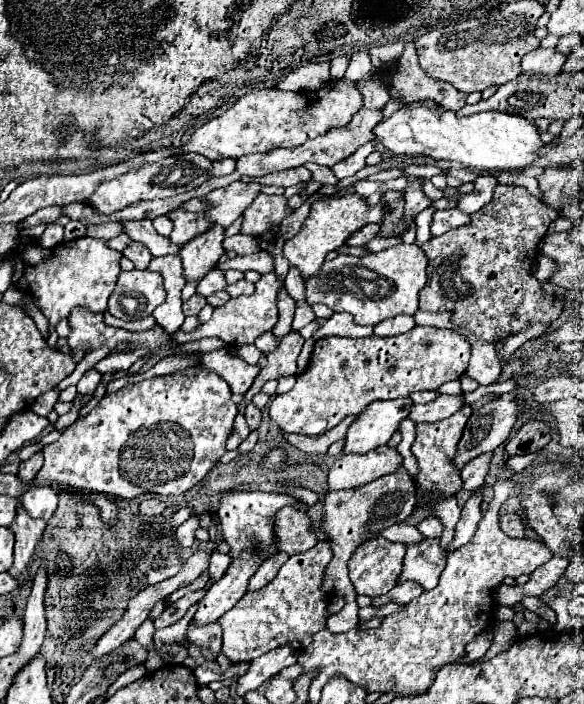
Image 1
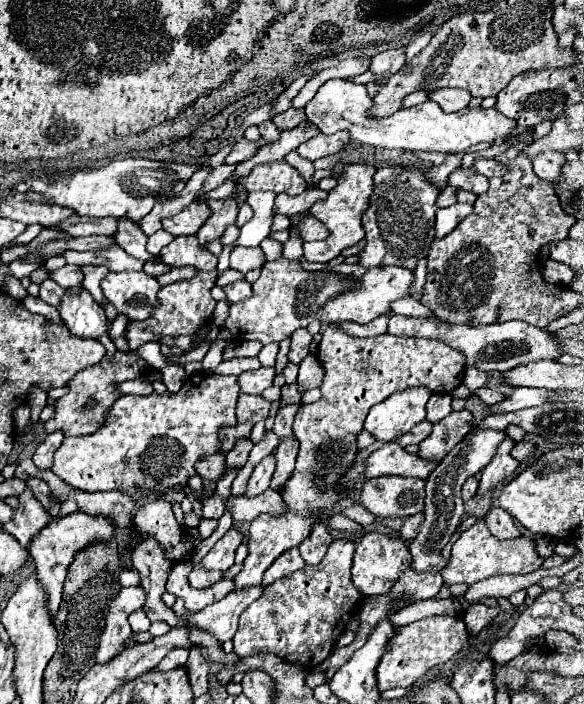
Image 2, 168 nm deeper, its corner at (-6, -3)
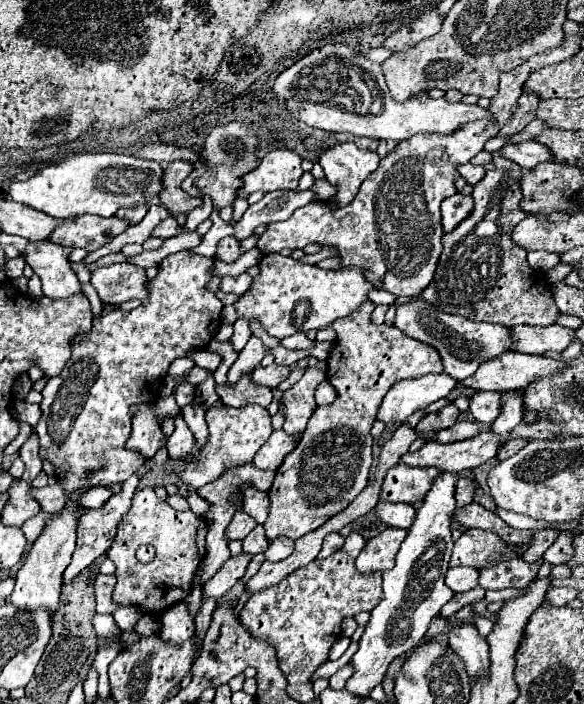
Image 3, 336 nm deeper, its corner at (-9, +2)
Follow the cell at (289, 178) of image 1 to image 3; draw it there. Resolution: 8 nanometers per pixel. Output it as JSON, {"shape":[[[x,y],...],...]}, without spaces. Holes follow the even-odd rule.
{"shape":[[[271,151],[259,163],[257,169],[243,175],[243,191],[275,191],[275,189],[297,189],[299,177],[303,175],[301,157],[295,151]]]}

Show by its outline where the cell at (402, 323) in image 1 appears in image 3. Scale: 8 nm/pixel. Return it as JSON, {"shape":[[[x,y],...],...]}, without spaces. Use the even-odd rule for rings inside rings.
{"shape":[[[423,299],[415,301],[415,303],[407,303],[397,307],[397,317],[395,317],[395,325],[409,337],[429,343],[433,345],[437,351],[441,351],[441,359],[445,363],[445,371],[455,379],[455,381],[463,381],[467,377],[471,377],[479,365],[487,359],[499,357],[505,351],[513,349],[513,327],[505,327],[499,323],[481,323],[481,321],[469,321],[463,319],[459,315],[449,315],[449,313],[441,313],[437,311],[433,305],[425,303]]]}

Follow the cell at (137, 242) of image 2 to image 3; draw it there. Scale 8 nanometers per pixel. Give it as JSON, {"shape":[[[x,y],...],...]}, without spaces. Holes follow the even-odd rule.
{"shape":[[[135,207],[135,209],[121,209],[121,211],[117,211],[117,217],[121,217],[121,219],[125,219],[125,221],[129,221],[129,225],[137,225],[143,217],[145,217],[145,213],[147,213],[147,209],[149,207]]]}

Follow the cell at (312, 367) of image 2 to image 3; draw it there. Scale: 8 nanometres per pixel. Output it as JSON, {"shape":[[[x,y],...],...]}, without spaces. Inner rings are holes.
{"shape":[[[307,367],[301,381],[283,393],[283,403],[285,403],[283,431],[287,435],[301,435],[305,431],[305,425],[317,407],[315,399],[313,399],[315,387],[325,379],[327,379],[327,375],[323,369]]]}

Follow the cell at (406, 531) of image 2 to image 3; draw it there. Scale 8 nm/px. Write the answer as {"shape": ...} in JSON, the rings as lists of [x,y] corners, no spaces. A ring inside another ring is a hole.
{"shape":[[[377,503],[377,515],[383,523],[389,527],[403,527],[409,529],[413,519],[415,519],[415,507],[405,505],[405,503]]]}

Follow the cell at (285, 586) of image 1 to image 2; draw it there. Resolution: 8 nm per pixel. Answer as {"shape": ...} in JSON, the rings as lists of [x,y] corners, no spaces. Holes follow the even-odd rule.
{"shape":[[[334,540],[318,568],[304,566],[298,572],[292,572],[290,576],[266,586],[262,596],[240,614],[240,624],[232,638],[234,654],[246,658],[260,652],[270,652],[304,668],[322,664],[338,640],[338,622],[344,616],[346,626],[366,598],[350,580],[354,548],[356,544],[352,540]]]}

